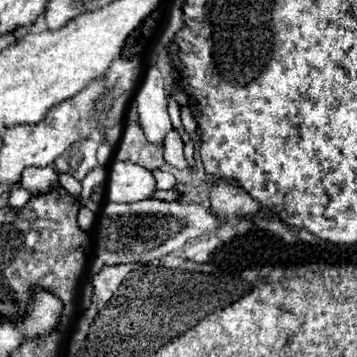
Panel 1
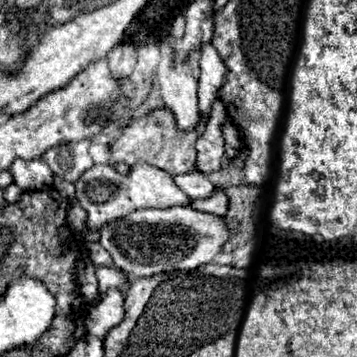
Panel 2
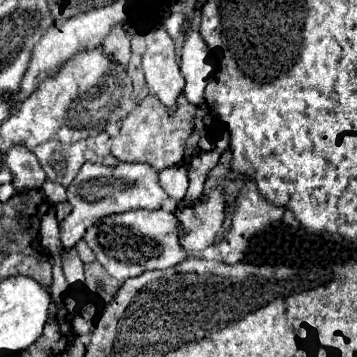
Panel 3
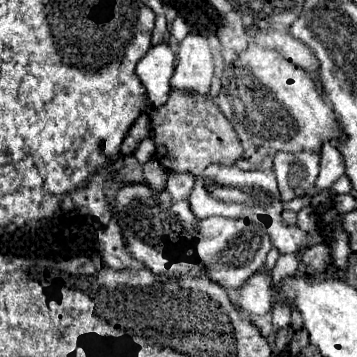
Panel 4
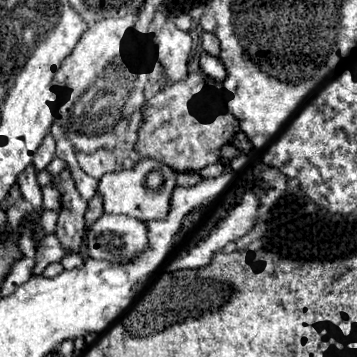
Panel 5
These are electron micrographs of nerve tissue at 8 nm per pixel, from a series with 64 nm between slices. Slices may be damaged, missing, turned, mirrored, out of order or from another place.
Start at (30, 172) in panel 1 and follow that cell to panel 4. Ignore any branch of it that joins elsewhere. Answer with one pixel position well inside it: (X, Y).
(330, 165)

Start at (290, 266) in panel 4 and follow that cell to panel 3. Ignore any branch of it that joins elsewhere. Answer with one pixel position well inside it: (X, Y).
(73, 267)

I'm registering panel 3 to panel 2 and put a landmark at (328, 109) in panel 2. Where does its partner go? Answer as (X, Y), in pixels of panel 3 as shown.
(345, 111)

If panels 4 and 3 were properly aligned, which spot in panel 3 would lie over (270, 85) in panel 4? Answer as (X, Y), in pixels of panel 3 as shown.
(85, 78)

